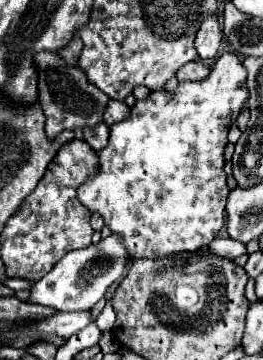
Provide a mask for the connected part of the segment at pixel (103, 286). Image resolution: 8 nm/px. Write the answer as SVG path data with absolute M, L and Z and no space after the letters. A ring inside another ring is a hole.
M109 236L101 240L97 246L91 244L85 250L75 250L63 256L55 268L43 276L27 298L31 304L49 306L59 312L75 312L75 310L91 310L109 290L109 286L123 274L129 264L127 256L123 256L123 244L119 244L119 236ZM63 270L63 272L61 272Z

